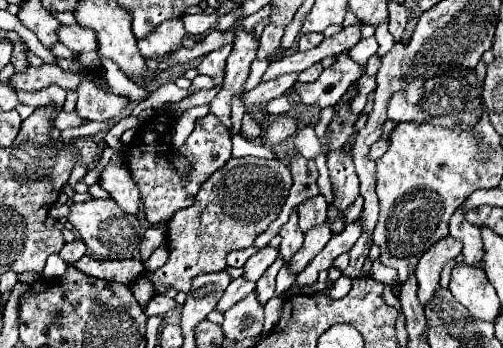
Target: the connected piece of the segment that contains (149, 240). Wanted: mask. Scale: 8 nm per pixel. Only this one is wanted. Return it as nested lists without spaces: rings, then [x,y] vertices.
[[[150,227],[146,233],[144,233],[144,239],[142,239],[142,245],[140,245],[140,255],[142,255],[142,261],[146,261],[154,249],[158,249],[164,241],[164,231],[160,227]]]

